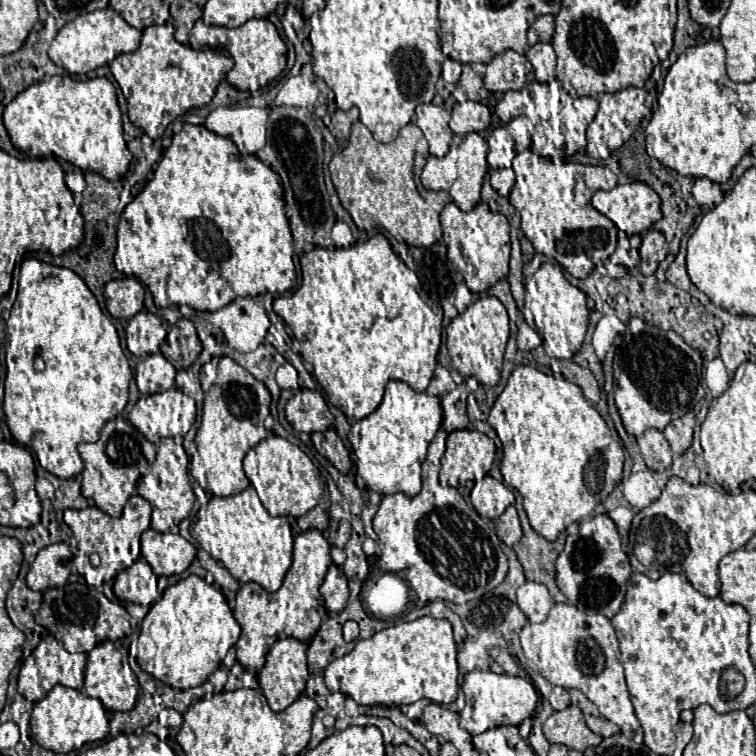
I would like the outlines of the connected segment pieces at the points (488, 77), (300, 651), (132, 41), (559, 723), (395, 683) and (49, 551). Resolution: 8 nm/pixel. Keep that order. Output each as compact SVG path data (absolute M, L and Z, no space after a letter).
M498 54L488 66L486 66L486 74L484 74L484 86L490 92L508 92L508 90L518 90L518 86L514 82L506 82L504 78L504 68L508 64L508 58L504 58L502 54Z
M284 638L284 640L278 640L268 656L266 656L266 664L264 668L258 672L258 682L260 682L260 688L270 704L270 708L274 712L282 712L286 710L302 692L304 692L304 686L306 686L306 680L308 680L308 666L306 666L306 644L296 640L296 638Z
M108 6L96 12L82 14L76 20L64 24L56 38L52 40L48 56L56 66L64 68L70 75L85 76L90 70L110 64L118 54L134 52L140 46L140 36L142 36L140 30L126 24L126 20L114 8Z
M568 706L566 710L554 712L542 728L550 744L564 744L578 752L584 752L588 746L598 746L602 742L602 738L586 726L578 706Z
M424 616L414 622L384 628L368 640L358 640L350 654L328 664L324 683L330 690L332 676L338 676L340 692L362 706L404 706L420 698L428 698L436 704L450 704L457 699L460 690L452 626L448 620Z
M58 542L50 544L48 548L42 548L26 576L26 584L32 590L48 590L56 586L64 586L71 575L70 561L73 559L76 549Z

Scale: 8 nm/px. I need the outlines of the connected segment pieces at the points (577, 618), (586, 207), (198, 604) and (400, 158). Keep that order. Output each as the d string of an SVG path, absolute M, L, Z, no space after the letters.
M554 604L548 620L540 624L528 622L522 628L520 642L532 670L542 674L552 686L562 686L566 690L578 688L584 692L584 696L598 706L604 718L620 726L624 736L642 744L642 728L624 682L618 638L606 616L580 612L572 604Z
M532 150L520 152L512 168L516 172L516 186L510 192L510 204L522 216L526 238L536 252L556 258L574 278L586 278L596 262L606 260L616 250L618 228L590 202L596 190L612 190L616 186L616 174L608 166L554 164Z
M188 576L168 586L162 598L142 620L138 638L138 664L156 680L172 688L196 688L204 684L220 666L228 650L240 636L240 624L234 620L224 594L204 578Z
M356 122L348 146L330 162L338 198L350 212L354 224L366 232L370 224L373 228L388 230L396 240L402 238L408 246L426 248L440 240L440 212L452 202L452 196L446 191L431 191L422 186L420 176L428 156L427 140L416 124L404 126L396 140L382 144L372 138L372 132L362 122Z

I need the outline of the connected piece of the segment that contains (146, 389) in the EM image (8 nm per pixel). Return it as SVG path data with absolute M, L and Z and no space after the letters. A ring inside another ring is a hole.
M152 354L136 366L136 382L144 396L172 388L174 376L174 366L168 360L164 360L162 354Z

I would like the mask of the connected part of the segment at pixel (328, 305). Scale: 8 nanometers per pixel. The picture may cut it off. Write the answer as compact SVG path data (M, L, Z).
M378 233L374 238L366 240L364 244L354 244L350 248L328 250L328 248L318 248L316 246L314 250L306 252L300 258L300 268L302 268L302 284L300 284L300 288L294 290L290 296L276 298L274 300L274 312L283 319L285 324L292 330L294 338L300 342L300 346L302 346L300 356L314 366L314 376L316 376L316 380L318 380L318 384L320 384L320 388L326 394L330 404L340 408L350 420L362 420L362 418L366 418L368 414L372 414L378 408L378 404L382 402L382 396L384 396L384 386L390 380L402 380L402 382L410 384L416 392L424 392L426 390L426 386L432 380L432 374L434 374L434 368L436 368L436 354L438 354L438 348L440 348L442 308L440 308L440 304L436 304L436 301L434 302L430 296L420 290L422 287L420 287L418 276L394 252L390 241L384 234Z

